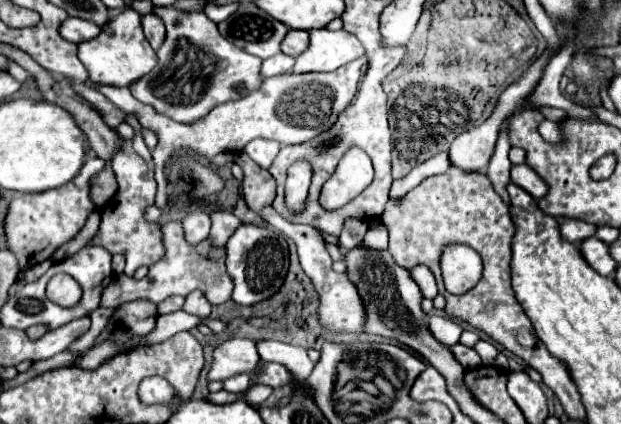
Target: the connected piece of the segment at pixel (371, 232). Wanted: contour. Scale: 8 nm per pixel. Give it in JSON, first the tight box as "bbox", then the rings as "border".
{"bbox":[362,223,388,249],"border":[[[378,223],[376,227],[370,227],[362,245],[368,247],[368,249],[388,249],[388,229],[386,229],[386,225]]]}

